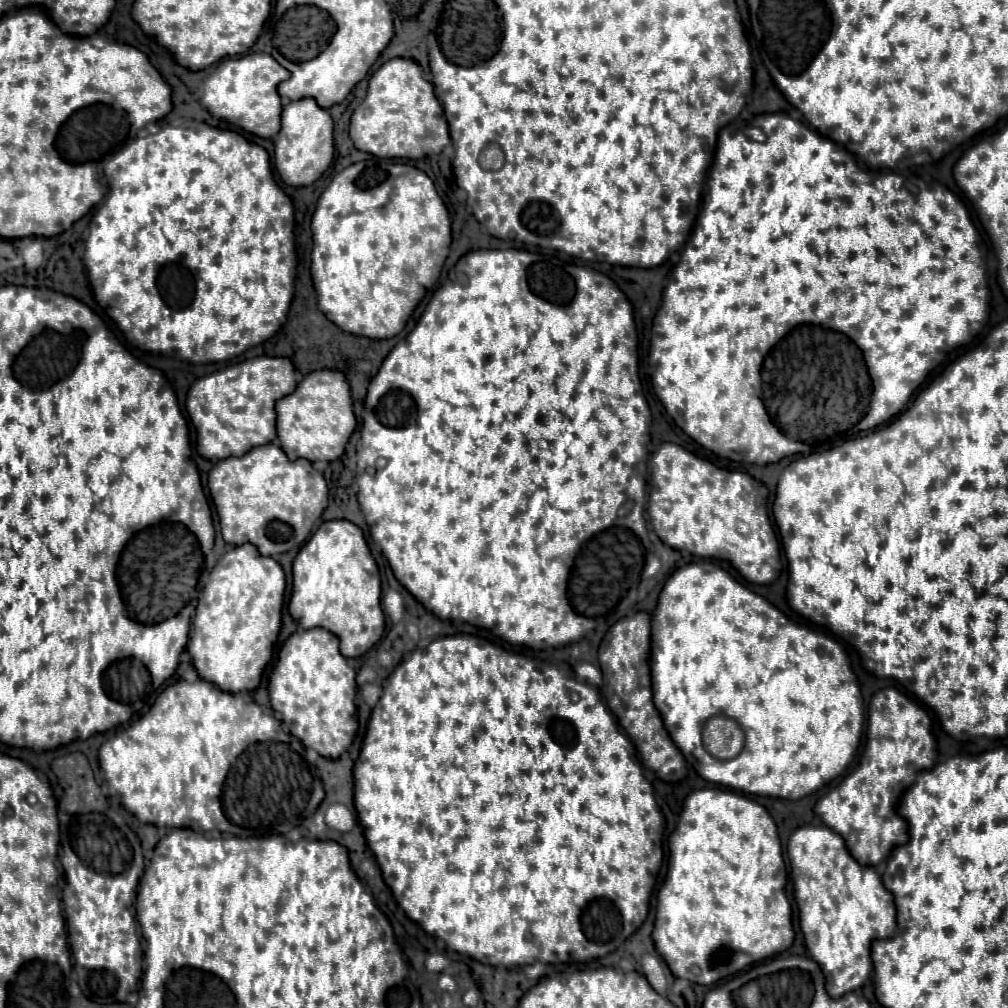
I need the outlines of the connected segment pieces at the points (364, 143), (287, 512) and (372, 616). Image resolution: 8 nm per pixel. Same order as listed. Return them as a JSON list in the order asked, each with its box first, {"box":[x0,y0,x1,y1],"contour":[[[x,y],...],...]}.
[{"box":[349,57,451,159],"contour":[[[403,57],[387,61],[371,75],[367,97],[351,117],[349,135],[359,151],[389,159],[435,155],[451,141],[443,107],[435,97],[433,85],[423,79],[423,69],[417,61]]]},{"box":[209,443,329,557],"contour":[[[277,443],[259,445],[247,455],[219,461],[209,473],[209,489],[221,519],[223,539],[231,545],[255,543],[261,555],[271,557],[303,545],[329,499],[323,473],[307,459],[287,459]]]},{"box":[289,519,385,657],"contour":[[[347,519],[325,521],[301,547],[293,561],[289,613],[303,629],[323,627],[339,635],[345,657],[361,657],[381,639],[385,631],[381,577],[363,531],[355,523]]]}]

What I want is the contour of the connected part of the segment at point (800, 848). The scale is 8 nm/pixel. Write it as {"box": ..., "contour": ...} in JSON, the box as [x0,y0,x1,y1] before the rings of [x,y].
{"box":[787,825,897,997],"contour":[[[825,825],[799,827],[787,843],[799,925],[811,957],[823,967],[827,993],[841,997],[861,987],[873,971],[871,943],[897,931],[893,895],[885,889],[875,867],[859,865],[839,833]]]}

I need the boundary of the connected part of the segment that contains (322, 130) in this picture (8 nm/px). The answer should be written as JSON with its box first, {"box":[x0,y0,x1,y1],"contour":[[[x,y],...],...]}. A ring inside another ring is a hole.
{"box":[275,99,333,187],"contour":[[[315,99],[291,101],[283,107],[283,125],[275,139],[275,167],[287,185],[301,187],[317,181],[333,161],[333,119]]]}

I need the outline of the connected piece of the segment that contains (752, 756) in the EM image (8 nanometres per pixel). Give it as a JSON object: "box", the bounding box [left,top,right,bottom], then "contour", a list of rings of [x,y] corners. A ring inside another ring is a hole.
{"box":[651,561,863,799],"contour":[[[699,561],[699,563],[689,563],[681,569],[677,569],[665,583],[661,595],[659,595],[659,603],[653,615],[653,637],[651,637],[651,679],[653,679],[653,701],[655,707],[659,709],[659,713],[663,715],[665,727],[671,735],[671,739],[675,741],[675,745],[683,751],[683,755],[687,755],[685,759],[695,767],[695,771],[713,783],[725,785],[733,791],[739,793],[747,793],[747,795],[769,795],[769,797],[783,797],[783,799],[801,799],[813,791],[817,791],[819,787],[823,787],[825,783],[829,783],[831,779],[835,779],[837,775],[841,775],[845,771],[845,767],[851,763],[859,741],[861,741],[861,731],[863,731],[863,697],[861,697],[861,689],[859,689],[859,681],[851,669],[851,661],[849,655],[845,651],[845,647],[835,641],[829,633],[823,631],[815,631],[811,627],[793,623],[787,615],[783,615],[775,605],[771,605],[767,599],[763,599],[761,595],[749,591],[747,587],[743,587],[743,583],[739,583],[725,567],[721,567],[719,563],[713,561]],[[715,715],[727,715],[731,719],[735,719],[743,731],[747,731],[747,739],[745,739],[745,747],[743,751],[731,759],[731,761],[719,761],[713,755],[709,755],[703,749],[701,743],[701,731],[707,719],[715,717]]]}

